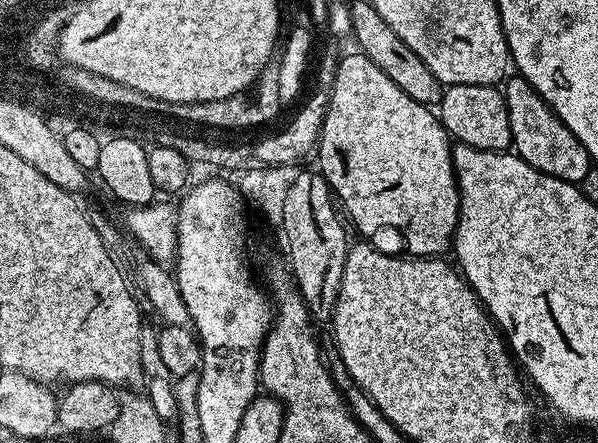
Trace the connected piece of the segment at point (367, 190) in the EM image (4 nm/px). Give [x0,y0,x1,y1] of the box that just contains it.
[317,50,459,258]

